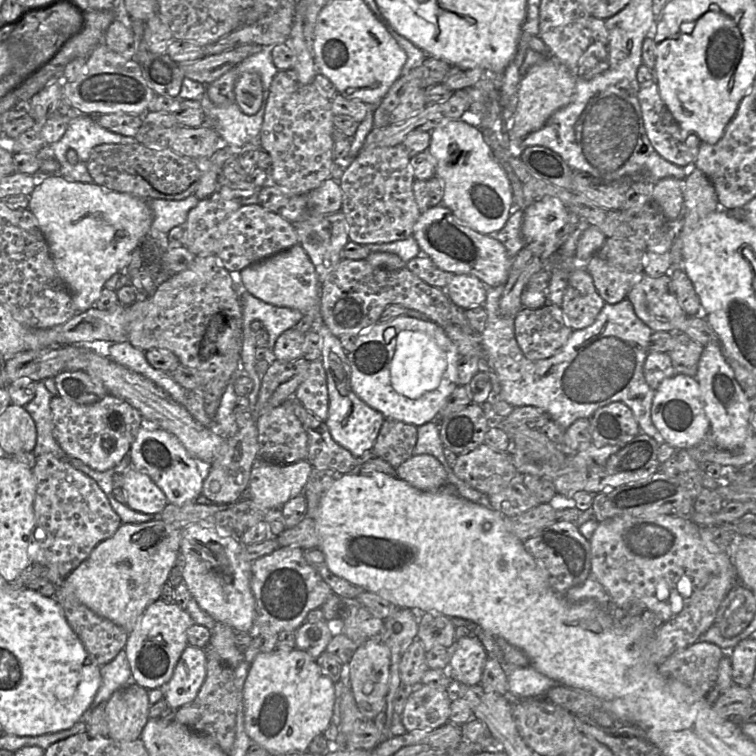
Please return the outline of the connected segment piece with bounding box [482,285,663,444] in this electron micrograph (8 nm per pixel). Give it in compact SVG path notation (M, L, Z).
M505 285L488 287L483 304L487 312L487 322L482 332L482 348L487 365L496 372L499 378L501 390L498 397L500 400L513 407L540 408L564 429L580 418L589 419L597 409L605 405L622 402L631 409L638 422L640 433L651 436L659 444L663 443L660 433L651 420L651 406L655 391L647 384L644 377L644 363L649 354L649 341L654 332L638 318L628 298L617 304L605 303L593 324L584 329L575 330L556 354L546 359L532 361L524 356L517 343L514 317L505 316L501 312L500 300L504 288Z

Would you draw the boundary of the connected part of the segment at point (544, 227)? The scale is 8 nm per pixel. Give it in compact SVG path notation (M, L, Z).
M545 196L523 211L522 235L526 244L553 238L567 223L569 209L558 198Z

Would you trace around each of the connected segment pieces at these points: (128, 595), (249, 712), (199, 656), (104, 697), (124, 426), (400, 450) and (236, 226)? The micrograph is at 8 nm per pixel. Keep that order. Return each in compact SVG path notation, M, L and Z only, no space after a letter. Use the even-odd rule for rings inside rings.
M161 520L121 524L116 533L100 542L61 585L93 612L130 632L145 609L160 598L181 546L181 530Z
M296 647L289 651L275 649L260 653L250 663L244 683L244 724L254 743L265 748L270 755L288 752L308 752L308 746L317 735L323 734L331 723L335 702L335 683L321 670L307 652Z
M188 644L182 652L170 680L159 687L172 710L190 703L206 678L206 650Z
M122 649L109 663L101 666L100 673L102 678L101 685L91 705L80 719L87 722L87 724L96 706L105 703L116 690L133 683L132 671L125 649Z
M113 395L100 401L83 405L61 396L51 399L53 436L61 449L70 457L79 459L93 470L103 472L118 465L128 454L138 431L142 416L128 402Z
M385 419L372 453L394 468L413 455L417 442L417 427L394 419Z
M259 204L243 205L220 224L216 232L215 255L231 274L240 273L244 268L297 243L298 235L293 223Z

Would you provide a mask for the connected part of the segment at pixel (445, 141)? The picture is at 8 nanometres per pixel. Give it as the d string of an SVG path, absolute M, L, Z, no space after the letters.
M450 120L429 133L429 151L437 161L436 175L445 187L443 205L477 232L488 235L500 231L511 215L513 194L509 179L494 159L482 130L468 122Z

